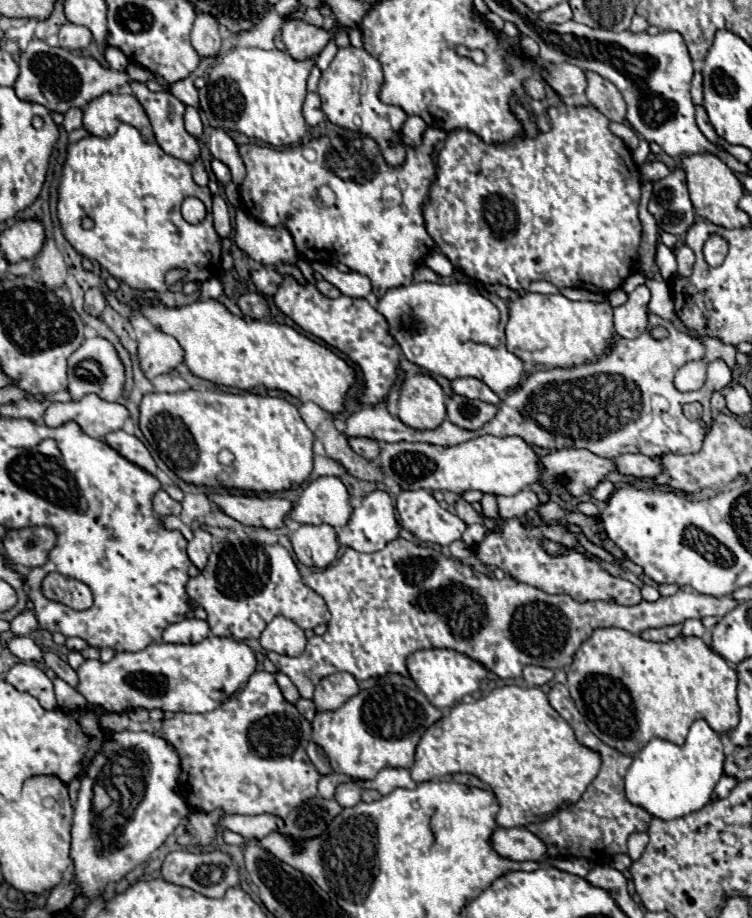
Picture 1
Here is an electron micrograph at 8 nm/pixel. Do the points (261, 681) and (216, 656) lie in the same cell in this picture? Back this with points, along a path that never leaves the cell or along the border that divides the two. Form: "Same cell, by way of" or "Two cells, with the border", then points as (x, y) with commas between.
Two cells, with the border (175, 713), (206, 713), (215, 710), (220, 704), (226, 702), (230, 696), (236, 695), (240, 690), (243, 690), (250, 676), (257, 671)

